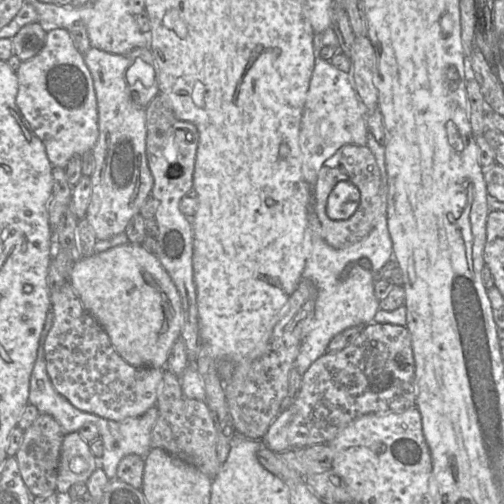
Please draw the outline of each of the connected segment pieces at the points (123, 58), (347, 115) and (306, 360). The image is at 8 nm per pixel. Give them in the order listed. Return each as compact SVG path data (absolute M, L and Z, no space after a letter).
M91 47L86 52L84 59L94 82L99 128L98 140L92 149L95 168L90 177L92 193L85 218L90 224L95 237L98 240L106 240L125 233L130 219L136 214L140 214L142 205L151 196L154 179L146 156L146 112L144 108L135 105L129 95L129 86L125 77L125 73L131 64L128 55L109 53Z
M314 51L315 65L312 72L300 122L299 143L304 156L303 177L309 186L315 185L323 163L346 144L367 146L366 118L370 111L364 111L361 101L351 84L347 72L334 67L329 60Z
M309 211L303 248L305 265L302 278L313 282L317 289L317 297L312 315L305 323L299 352L294 362L294 367L302 375L326 353L327 346L335 335L352 326L373 322L379 310L379 301L374 295L373 273L380 271L394 258L387 226L387 211L386 214L378 215L377 224L364 239L343 249L335 249L321 238L317 217L314 212Z

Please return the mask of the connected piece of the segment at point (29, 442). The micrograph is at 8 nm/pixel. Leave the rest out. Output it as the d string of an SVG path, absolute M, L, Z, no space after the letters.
M40 413L34 422L24 430L21 445L15 454L21 477L33 496L56 491L60 452L64 432L51 415Z

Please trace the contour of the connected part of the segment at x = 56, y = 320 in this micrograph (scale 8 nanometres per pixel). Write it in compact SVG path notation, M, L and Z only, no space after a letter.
M64 283L50 293L50 310L53 322L44 342L46 370L60 395L81 411L114 421L137 417L151 407L156 407L164 369L136 367L126 362L118 354L103 328L87 312L70 283Z

